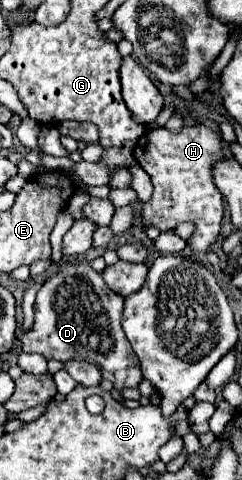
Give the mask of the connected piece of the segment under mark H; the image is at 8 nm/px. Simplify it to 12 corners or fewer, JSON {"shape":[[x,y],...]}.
{"shape":[[150,129],[134,147],[152,177],[144,225],[196,223],[188,245],[220,233],[214,165],[222,133]]}

